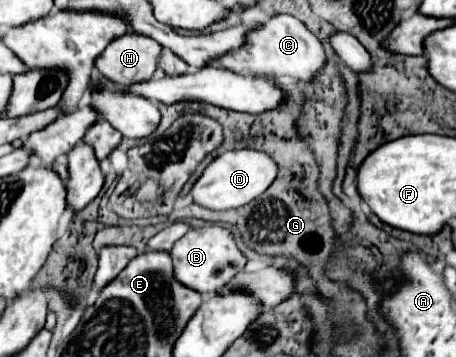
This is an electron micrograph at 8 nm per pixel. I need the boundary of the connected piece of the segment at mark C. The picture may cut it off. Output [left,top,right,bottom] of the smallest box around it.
[210,16,326,82]

